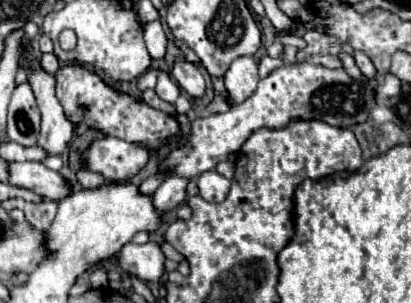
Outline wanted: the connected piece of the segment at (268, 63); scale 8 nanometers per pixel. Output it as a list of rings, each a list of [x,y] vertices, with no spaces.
[[[265,55],[265,57],[259,61],[259,75],[261,75],[261,77],[267,77],[271,71],[279,69],[281,65],[285,65],[281,59],[273,59],[273,57]]]

